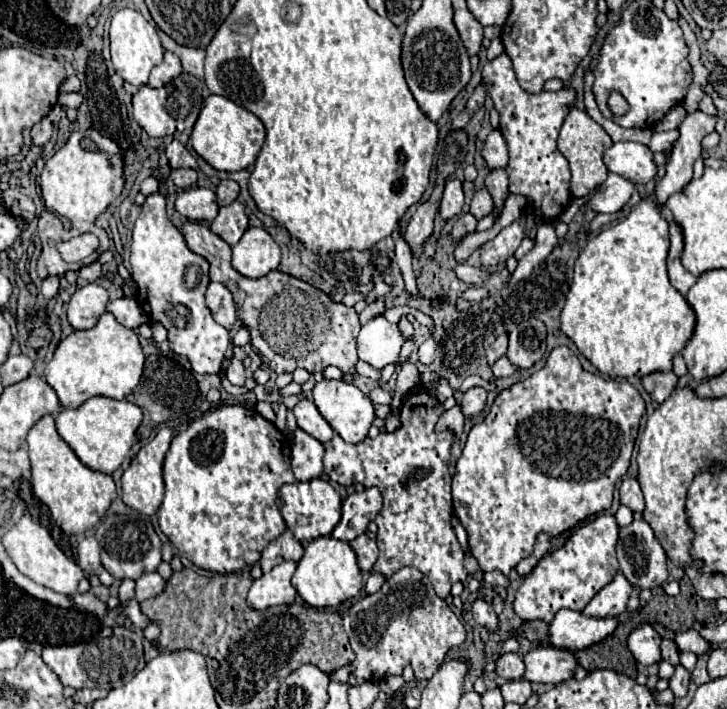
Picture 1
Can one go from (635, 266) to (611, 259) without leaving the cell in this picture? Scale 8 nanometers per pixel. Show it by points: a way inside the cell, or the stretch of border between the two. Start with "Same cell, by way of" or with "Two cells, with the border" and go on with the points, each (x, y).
Same cell, by way of (623, 262)

